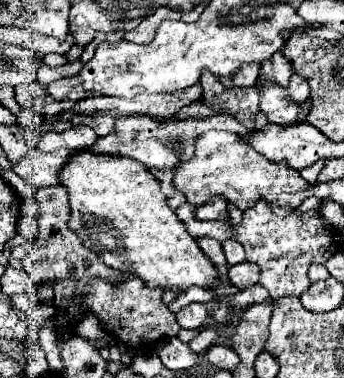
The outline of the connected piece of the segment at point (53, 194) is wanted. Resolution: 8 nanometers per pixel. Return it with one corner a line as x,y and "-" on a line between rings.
62,184
58,186
48,186
48,188
38,188
36,190
40,208
42,208
42,216
40,216
40,236
38,240
30,242
32,248
26,252
26,256
22,258
22,264
28,272
28,276
32,278
34,284
46,284
46,282
58,282
60,280
70,280
72,276
78,274
78,280
82,278
102,278
110,284
118,284
124,282
122,274
110,266
106,266
98,254
94,254
94,250
82,246
80,238
68,228
68,216
70,216
70,202
68,202
68,194
66,188

